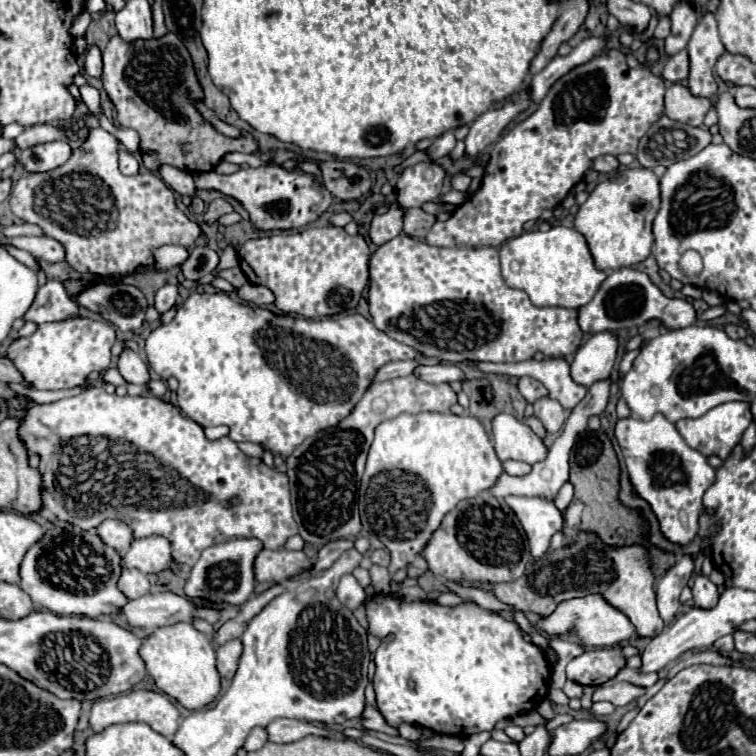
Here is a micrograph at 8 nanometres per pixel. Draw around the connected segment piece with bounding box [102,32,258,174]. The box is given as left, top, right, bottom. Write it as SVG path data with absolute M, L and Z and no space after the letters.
M166 32L158 40L152 38L152 42L126 42L114 36L102 52L102 62L102 86L116 108L116 120L122 128L136 130L140 134L140 146L154 152L156 158L146 158L150 168L170 164L190 174L200 174L214 170L228 152L258 150L258 142L252 134L242 132L240 138L222 136L196 110L194 102L202 100L202 86L196 78L190 52L176 34Z

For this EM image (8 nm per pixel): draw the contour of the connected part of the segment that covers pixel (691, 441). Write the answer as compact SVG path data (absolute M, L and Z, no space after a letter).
M728 402L728 404L720 404L720 406L712 408L710 412L706 412L704 416L700 416L696 420L694 418L680 420L680 422L676 422L676 428L690 448L702 452L704 456L716 454L722 460L726 460L726 456L732 452L732 448L740 442L740 438L750 422L752 422L752 414L750 414L750 408L746 402Z

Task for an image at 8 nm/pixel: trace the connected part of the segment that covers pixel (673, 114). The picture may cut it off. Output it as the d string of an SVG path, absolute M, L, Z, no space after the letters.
M670 84L664 96L664 114L676 122L690 126L702 126L712 102L702 96L694 96L684 84Z

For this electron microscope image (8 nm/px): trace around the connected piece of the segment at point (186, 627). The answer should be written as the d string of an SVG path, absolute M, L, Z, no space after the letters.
M188 622L164 626L152 632L144 640L140 656L148 668L148 674L154 678L156 686L188 710L200 710L208 706L220 692L216 652L212 650L208 638Z

